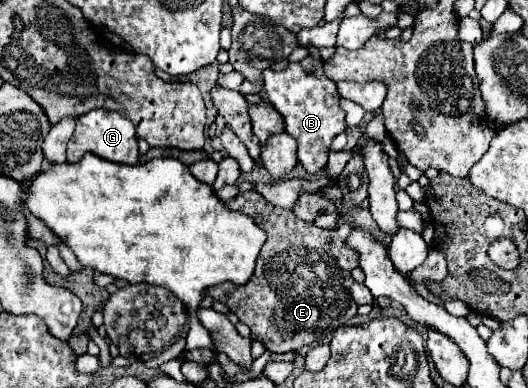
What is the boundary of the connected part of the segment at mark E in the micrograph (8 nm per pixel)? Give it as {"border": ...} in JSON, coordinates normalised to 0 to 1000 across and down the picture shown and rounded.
{"border":[[[487,492],[453,497],[441,518],[430,518],[430,534],[475,554],[502,590],[506,621],[468,735],[422,729],[400,740],[392,755],[407,776],[426,781],[456,832],[472,838],[475,874],[494,879],[513,910],[547,910],[570,894],[623,884],[631,853],[676,812],[676,786],[661,755],[661,740],[672,729],[665,698],[676,688],[676,657],[653,631],[669,575],[646,559],[642,590],[604,590],[563,564],[551,539],[506,523]]]}

